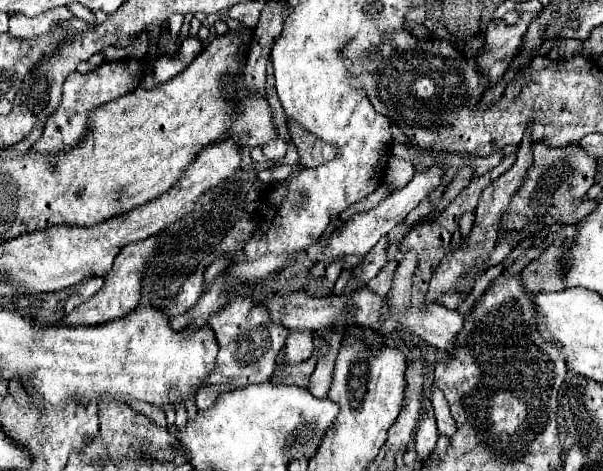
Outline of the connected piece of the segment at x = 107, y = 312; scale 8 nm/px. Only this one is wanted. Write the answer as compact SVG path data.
M148 238L148 240L132 242L132 244L124 246L124 250L116 256L114 266L112 266L110 274L106 276L104 286L90 298L90 304L80 304L76 310L66 314L60 320L60 324L62 326L98 326L98 324L106 324L106 322L112 322L118 318L126 318L138 306L138 292L142 288L142 284L140 284L142 268L146 266L146 260L150 260L150 256L154 256L154 244L156 244L156 238Z

